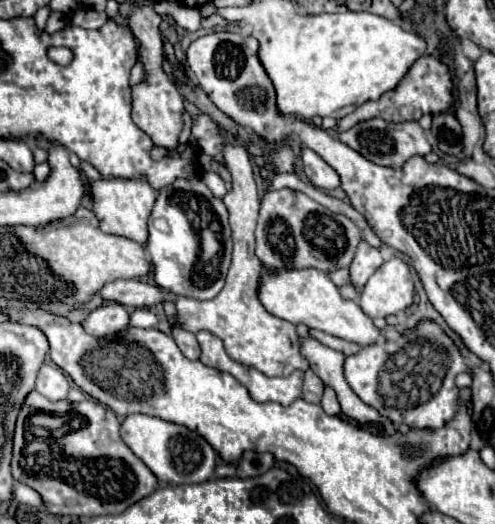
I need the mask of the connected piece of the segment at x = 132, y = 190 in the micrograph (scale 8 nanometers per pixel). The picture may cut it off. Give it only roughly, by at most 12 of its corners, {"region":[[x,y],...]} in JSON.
{"region":[[137,179],[91,183],[101,229],[147,245],[157,191]]}

